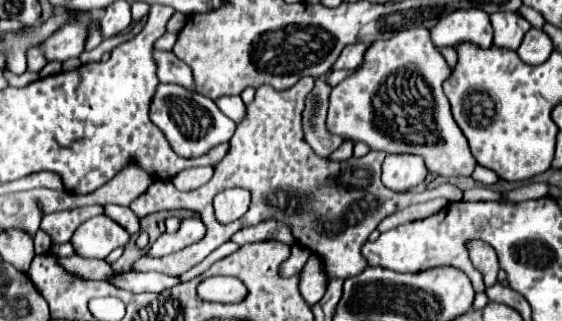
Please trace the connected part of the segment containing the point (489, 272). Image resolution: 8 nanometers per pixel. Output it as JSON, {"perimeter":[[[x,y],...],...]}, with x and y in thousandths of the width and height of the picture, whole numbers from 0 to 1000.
{"perimeter":[[[836,748],[836,760],[829,760],[829,766],[833,766],[833,791],[836,791],[843,835],[861,866],[861,885],[865,891],[883,885],[883,860],[886,860],[890,829],[886,829],[886,804],[883,804],[879,773],[865,754],[854,754],[854,748]]]}

